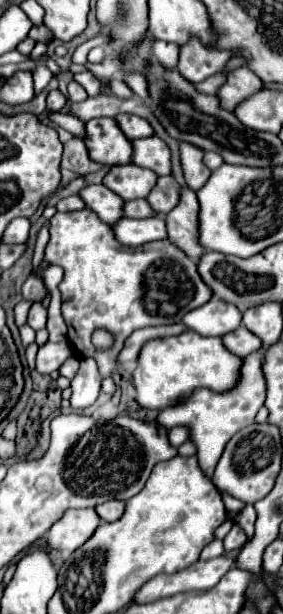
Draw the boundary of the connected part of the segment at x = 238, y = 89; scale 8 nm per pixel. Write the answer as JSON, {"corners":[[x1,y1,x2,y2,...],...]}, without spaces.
{"corners":[[245,67,231,71,227,75,225,85,217,93,217,97,221,101,221,107,233,111,239,101,243,101,245,97,249,97,251,93,261,91,261,85,263,83,259,81,259,77,255,73,251,73,249,69,245,69]]}

